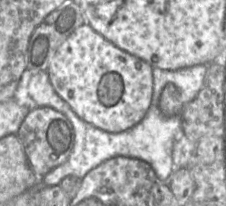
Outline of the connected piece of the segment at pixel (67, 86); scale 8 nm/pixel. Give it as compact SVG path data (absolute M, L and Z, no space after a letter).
M84 23L61 43L46 71L56 93L82 120L119 133L138 124L147 113L153 94L152 70L146 61L118 48Z

